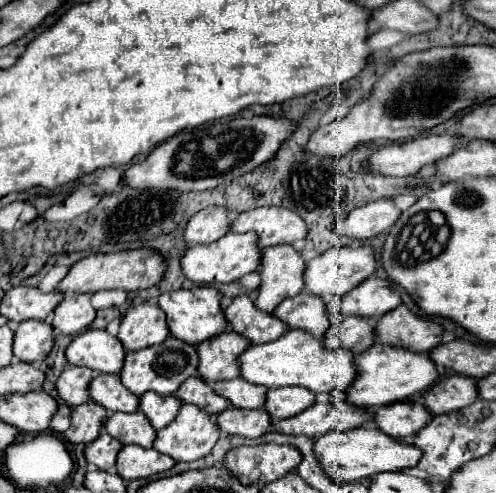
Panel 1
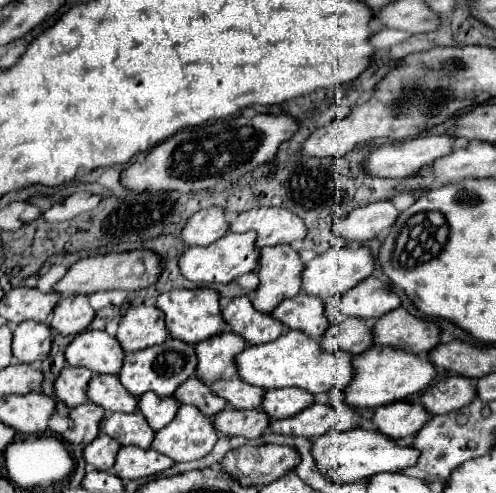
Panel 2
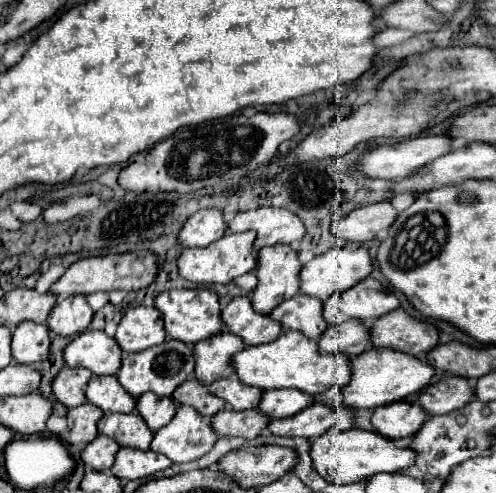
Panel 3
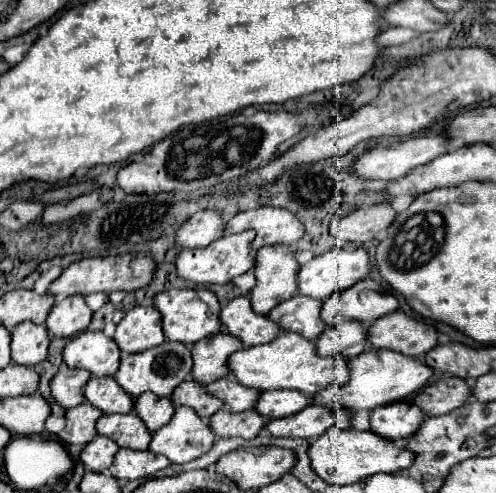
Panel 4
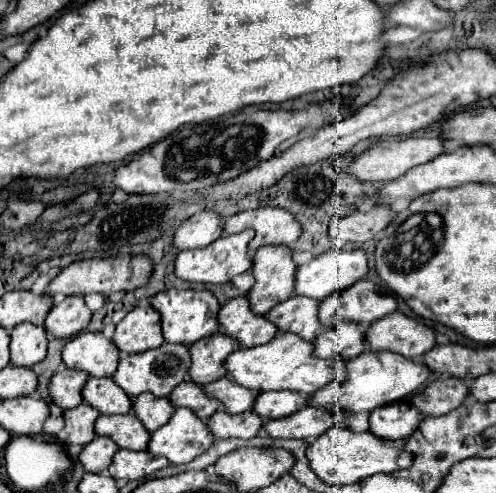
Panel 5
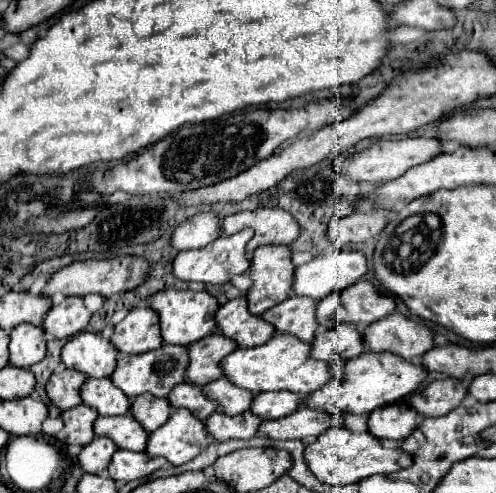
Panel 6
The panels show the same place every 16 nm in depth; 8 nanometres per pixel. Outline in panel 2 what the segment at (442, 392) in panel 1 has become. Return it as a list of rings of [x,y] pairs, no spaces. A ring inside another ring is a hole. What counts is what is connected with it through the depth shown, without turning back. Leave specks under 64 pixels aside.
[[[446,376],[434,382],[420,396],[420,404],[430,416],[448,414],[458,408],[464,408],[476,398],[472,380],[464,376]]]

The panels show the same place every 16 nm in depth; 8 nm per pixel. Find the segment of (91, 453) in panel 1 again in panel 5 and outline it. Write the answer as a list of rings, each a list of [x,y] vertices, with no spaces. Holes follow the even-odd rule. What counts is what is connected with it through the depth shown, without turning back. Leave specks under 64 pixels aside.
[[[96,436],[90,444],[86,444],[78,456],[82,468],[86,472],[94,474],[106,474],[108,464],[112,462],[112,456],[116,452],[116,444],[104,436]]]

